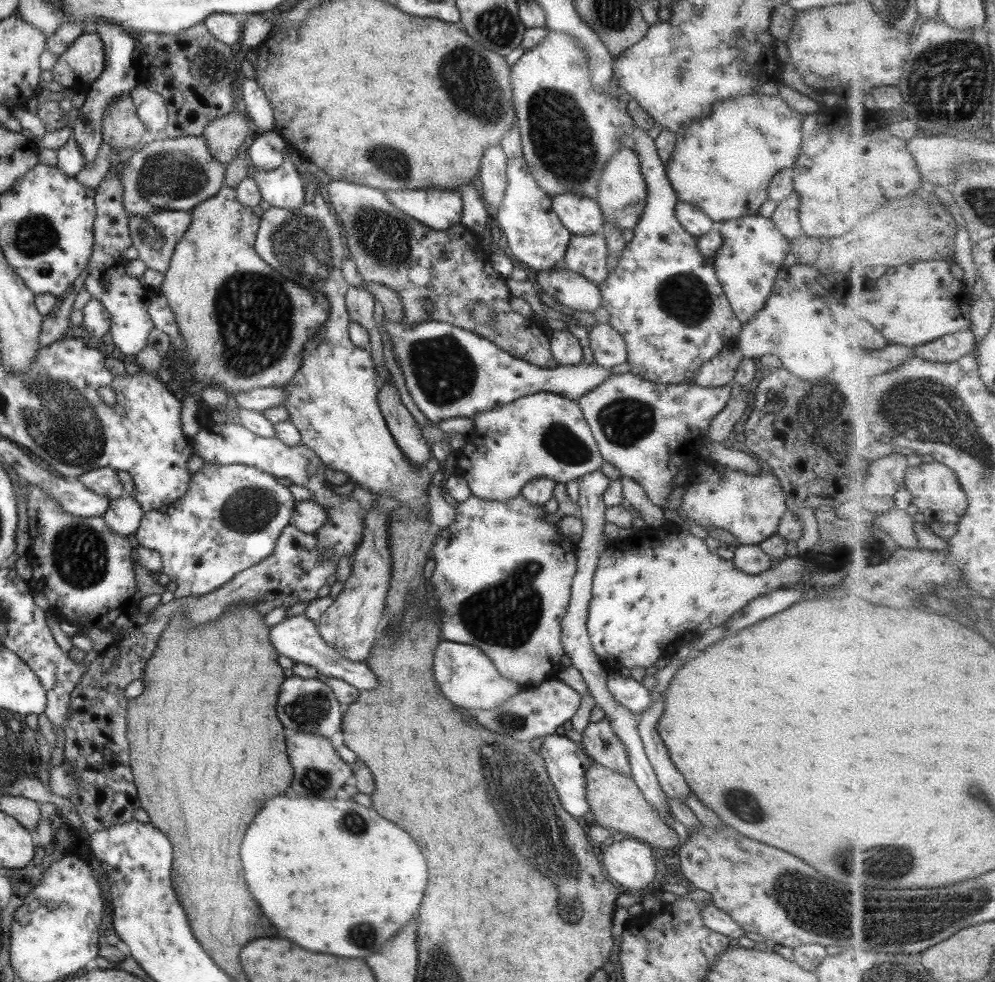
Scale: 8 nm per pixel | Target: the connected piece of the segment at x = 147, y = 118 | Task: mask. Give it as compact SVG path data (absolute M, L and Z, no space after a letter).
M137 84L130 90L130 97L138 120L145 127L145 132L158 133L167 125L165 101L155 91L143 84Z

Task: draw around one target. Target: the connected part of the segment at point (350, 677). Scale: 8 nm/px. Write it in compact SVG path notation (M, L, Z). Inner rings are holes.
M304 615L286 617L276 626L270 627L269 642L277 654L287 656L294 664L305 664L319 674L342 680L356 689L365 690L376 685L373 673L364 663L345 660L336 650L329 648L327 643L321 639L315 622L307 619Z

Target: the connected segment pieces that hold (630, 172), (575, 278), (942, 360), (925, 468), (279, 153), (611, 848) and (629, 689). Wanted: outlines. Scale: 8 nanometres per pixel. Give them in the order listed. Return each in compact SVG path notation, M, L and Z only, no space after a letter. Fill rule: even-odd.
M621 146L619 151L615 151L615 155L605 163L599 181L595 183L596 194L593 200L599 205L601 214L603 215L604 228L605 223L613 223L621 232L624 228L633 228L635 223L639 220L640 214L643 212L647 199L647 190L645 190L645 182L640 171L639 160L631 149Z
M554 268L537 272L539 291L571 310L591 312L601 304L597 285L571 271Z
M971 328L947 334L937 340L915 346L916 356L944 365L965 357L977 346Z
M934 460L930 463L921 462L916 467L908 467L905 484L912 494L912 504L929 518L929 522L935 520L958 524L970 503L956 472L942 462Z
M257 133L257 137L249 146L247 154L254 170L273 170L281 165L287 144L277 133Z
M628 836L607 846L601 860L622 891L651 888L659 878L650 846Z
M609 673L606 678L607 690L614 701L635 714L642 713L652 701L652 690L645 688L630 676Z

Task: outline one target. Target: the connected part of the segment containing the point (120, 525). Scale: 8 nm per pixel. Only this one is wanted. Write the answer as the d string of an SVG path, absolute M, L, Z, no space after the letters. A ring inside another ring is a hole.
M130 495L111 499L107 510L102 514L107 528L115 534L126 537L134 534L144 511Z

